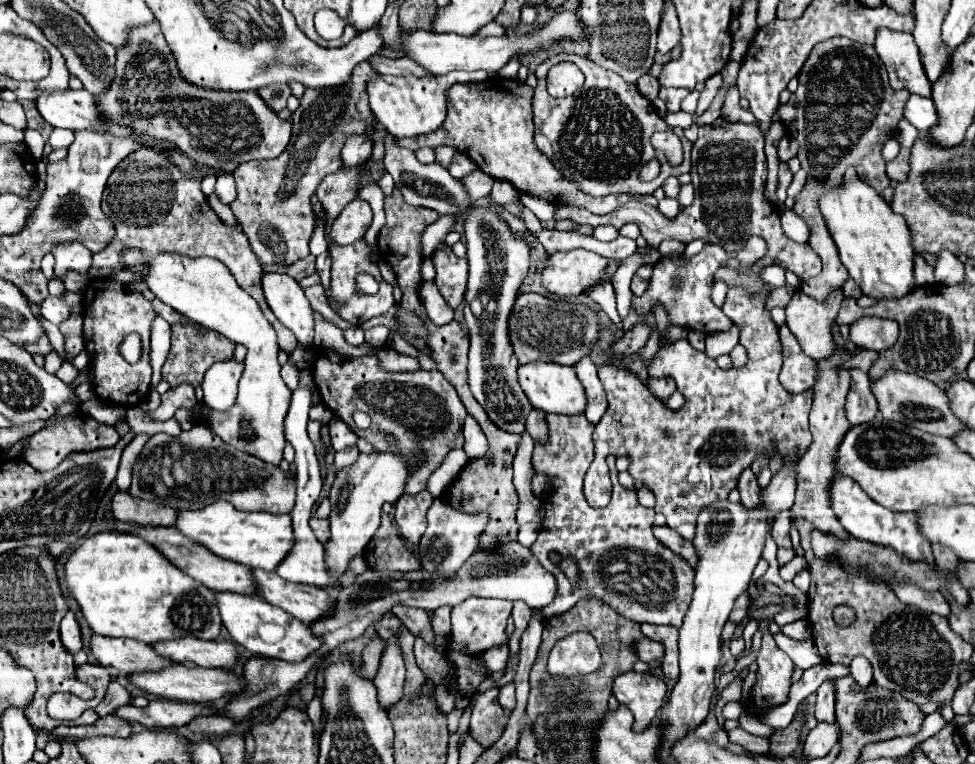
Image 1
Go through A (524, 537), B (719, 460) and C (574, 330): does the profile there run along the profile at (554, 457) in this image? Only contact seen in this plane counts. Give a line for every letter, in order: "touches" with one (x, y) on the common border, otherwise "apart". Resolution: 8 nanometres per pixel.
A: touches (536, 537)
B: touches (592, 437)
C: touches (580, 359)

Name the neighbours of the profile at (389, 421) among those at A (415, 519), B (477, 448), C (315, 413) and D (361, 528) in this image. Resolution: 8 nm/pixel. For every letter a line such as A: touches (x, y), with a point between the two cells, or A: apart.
A: touches (416, 493)
B: touches (462, 431)
C: touches (329, 408)
D: touches (417, 468)

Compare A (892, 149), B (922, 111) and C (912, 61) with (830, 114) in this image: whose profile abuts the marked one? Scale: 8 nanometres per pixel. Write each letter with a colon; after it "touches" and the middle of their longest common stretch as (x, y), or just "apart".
A: touches (882, 149)
B: touches (904, 106)
C: touches (887, 74)

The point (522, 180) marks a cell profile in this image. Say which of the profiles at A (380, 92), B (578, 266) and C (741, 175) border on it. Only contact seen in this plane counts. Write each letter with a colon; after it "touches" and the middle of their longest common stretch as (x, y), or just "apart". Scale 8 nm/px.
A: touches (438, 127)
B: apart
C: touches (592, 211)

